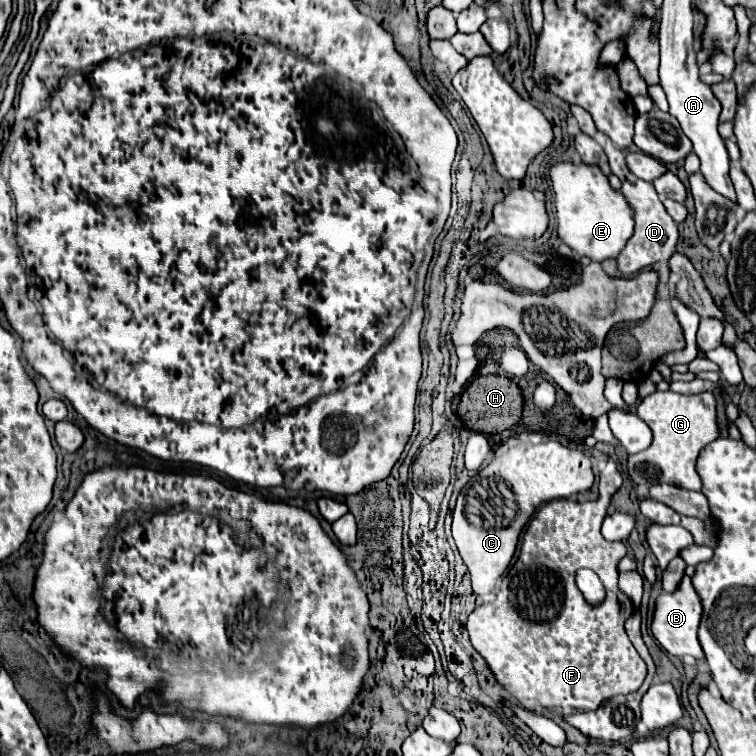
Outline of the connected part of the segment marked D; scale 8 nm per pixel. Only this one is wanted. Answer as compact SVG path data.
M606 140L604 144L604 152L608 156L612 174L616 174L622 182L620 192L624 194L626 202L630 204L632 212L634 212L634 234L630 236L630 240L626 242L624 250L618 254L616 262L618 262L618 270L622 274L636 274L640 270L644 270L646 266L660 262L660 260L668 260L672 252L676 252L676 242L678 242L678 224L668 216L668 212L664 210L654 186L650 182L644 180L636 180L636 176L630 174L630 170L626 170L626 162L624 162L624 152L614 148L614 144L610 140Z

